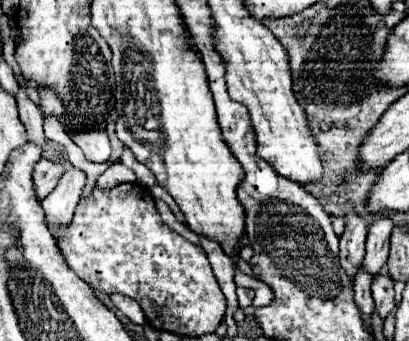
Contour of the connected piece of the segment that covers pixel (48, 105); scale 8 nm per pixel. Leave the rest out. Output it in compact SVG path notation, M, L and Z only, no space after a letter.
M38 89L38 93L40 93L40 99L42 99L42 111L44 113L54 113L64 123L64 119L62 119L62 107L60 107L62 101L56 99L56 95L52 91L48 91L48 89L44 89L44 91Z

